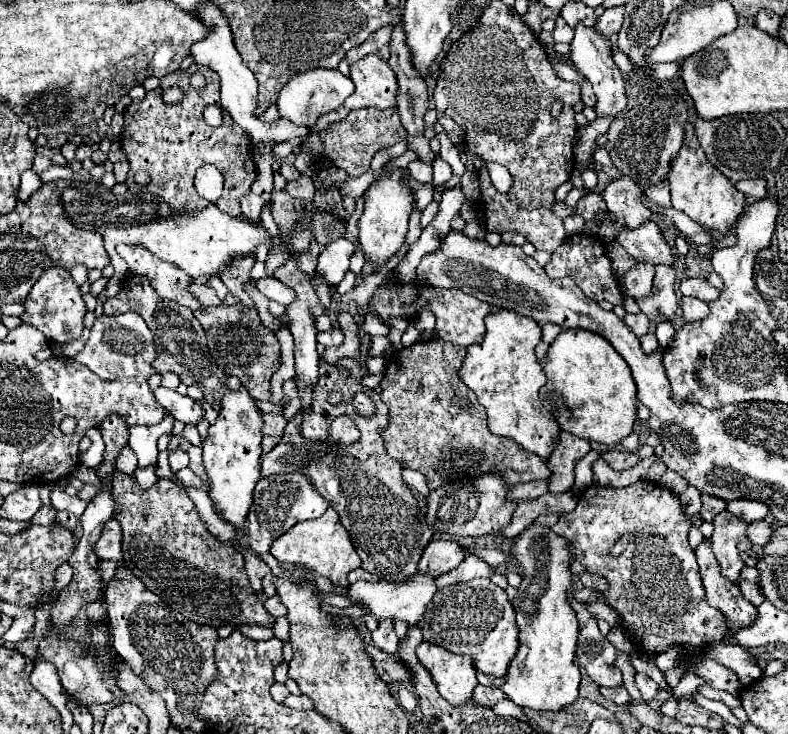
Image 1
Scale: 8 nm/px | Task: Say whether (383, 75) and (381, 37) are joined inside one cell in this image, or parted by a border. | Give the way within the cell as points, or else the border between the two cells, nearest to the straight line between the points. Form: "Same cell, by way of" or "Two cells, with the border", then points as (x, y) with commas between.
Two cells, with the border (350, 65), (355, 64), (355, 62), (361, 61), (363, 58), (369, 57), (370, 55), (377, 55), (379, 58), (388, 61)

